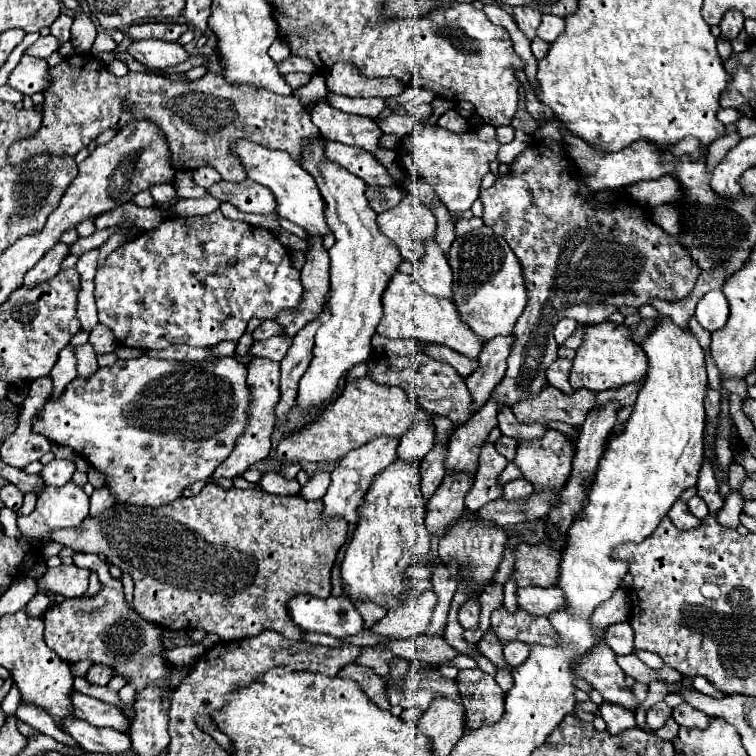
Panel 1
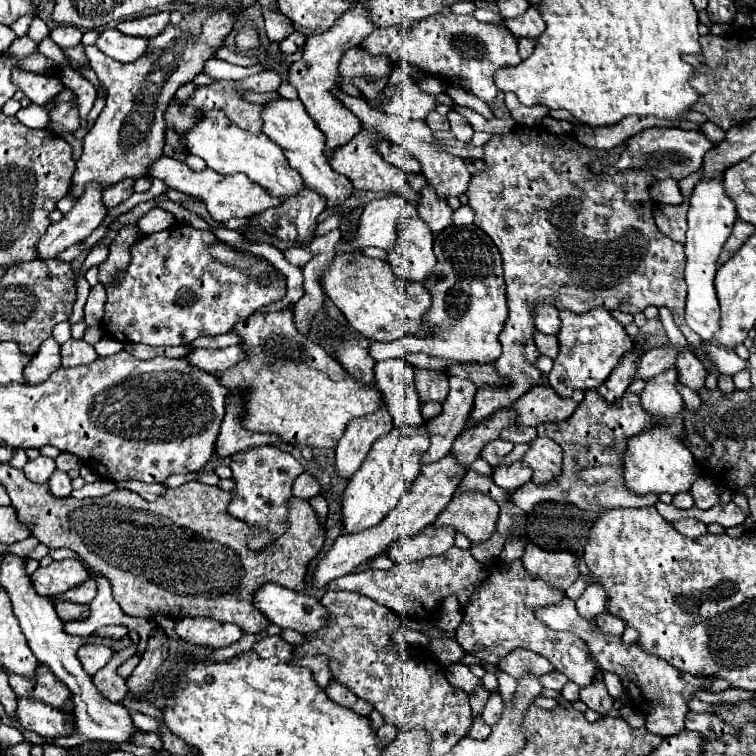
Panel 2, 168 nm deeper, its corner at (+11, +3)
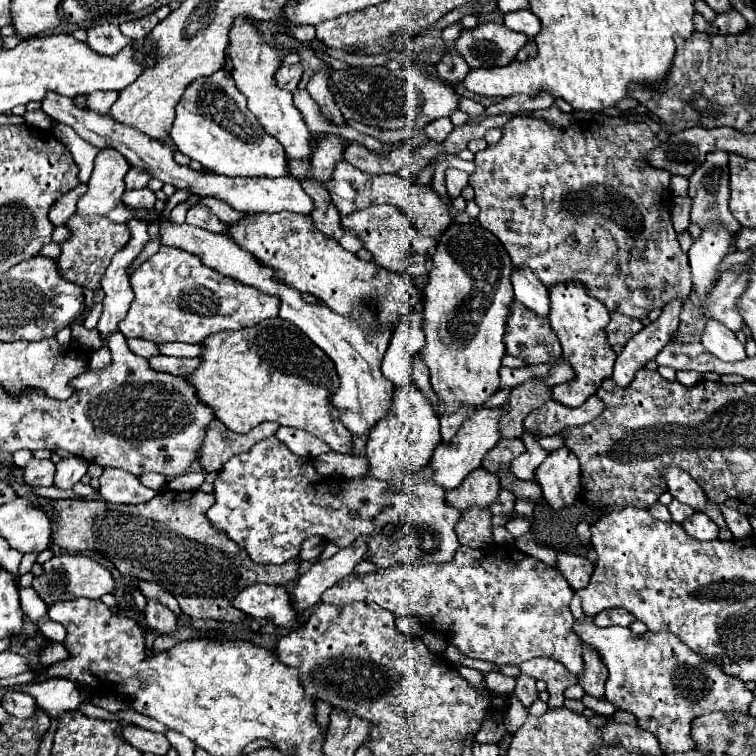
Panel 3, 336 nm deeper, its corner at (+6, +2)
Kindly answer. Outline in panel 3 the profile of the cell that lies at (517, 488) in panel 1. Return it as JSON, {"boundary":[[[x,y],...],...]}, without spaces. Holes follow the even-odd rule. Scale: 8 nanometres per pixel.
{"boundary":[[[524,434],[522,436],[522,442],[526,446],[526,452],[522,456],[518,456],[512,466],[510,466],[510,472],[520,478],[520,480],[532,480],[534,478],[534,470],[540,466],[540,462],[550,454],[548,450],[540,448],[540,444],[536,442],[536,438],[532,434]]]}

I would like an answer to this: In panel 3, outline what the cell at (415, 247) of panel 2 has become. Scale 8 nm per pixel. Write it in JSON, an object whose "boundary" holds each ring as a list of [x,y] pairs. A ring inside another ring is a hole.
{"boundary":[[[388,204],[370,206],[366,210],[358,210],[358,212],[352,212],[348,216],[340,216],[340,222],[342,222],[342,230],[356,234],[362,240],[364,248],[374,256],[374,262],[390,272],[402,272],[408,266],[406,256],[410,252],[428,254],[436,246],[436,240],[416,232],[410,226],[406,214],[402,210],[398,210],[396,206],[388,206]]]}

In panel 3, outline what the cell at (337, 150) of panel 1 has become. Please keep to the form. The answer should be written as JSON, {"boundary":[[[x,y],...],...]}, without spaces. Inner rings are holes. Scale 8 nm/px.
{"boundary":[[[346,160],[338,162],[338,166],[334,168],[328,192],[330,192],[332,202],[336,204],[340,214],[364,210],[364,208],[374,206],[374,204],[390,204],[390,206],[400,208],[410,218],[410,222],[414,222],[414,226],[418,226],[418,230],[422,230],[422,234],[430,234],[432,238],[440,236],[446,230],[446,226],[450,226],[450,222],[452,222],[452,214],[448,210],[448,204],[432,190],[432,186],[412,184],[398,174],[370,176],[370,174],[354,168]]]}

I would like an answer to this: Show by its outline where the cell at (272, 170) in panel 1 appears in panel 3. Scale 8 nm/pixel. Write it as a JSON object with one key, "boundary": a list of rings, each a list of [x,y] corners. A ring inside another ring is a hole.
{"boundary":[[[222,68],[210,78],[194,80],[176,106],[176,118],[170,128],[170,138],[182,154],[202,164],[202,168],[226,176],[268,176],[278,178],[288,174],[286,152],[276,138],[270,138],[258,126],[254,114],[246,106],[246,96],[234,86],[232,76]]]}

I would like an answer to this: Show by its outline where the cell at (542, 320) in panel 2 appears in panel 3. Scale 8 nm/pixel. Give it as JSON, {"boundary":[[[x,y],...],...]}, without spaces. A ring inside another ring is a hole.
{"boundary":[[[514,266],[510,280],[514,286],[516,300],[520,300],[524,306],[534,310],[536,314],[548,316],[550,312],[548,290],[546,286],[542,286],[542,282],[538,282],[538,278],[534,278],[534,274],[530,274],[530,270],[526,270],[526,266]]]}

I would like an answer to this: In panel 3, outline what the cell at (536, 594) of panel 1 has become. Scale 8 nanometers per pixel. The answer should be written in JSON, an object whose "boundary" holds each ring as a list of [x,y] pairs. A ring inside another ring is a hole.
{"boundary":[[[576,622],[574,632],[588,646],[598,650],[608,668],[606,700],[612,702],[616,710],[634,714],[638,726],[658,738],[664,754],[696,748],[690,736],[694,718],[716,710],[748,714],[750,702],[754,700],[752,690],[748,690],[742,680],[724,674],[722,662],[702,658],[670,632],[646,632],[636,636],[630,628],[600,628],[592,622]]]}

